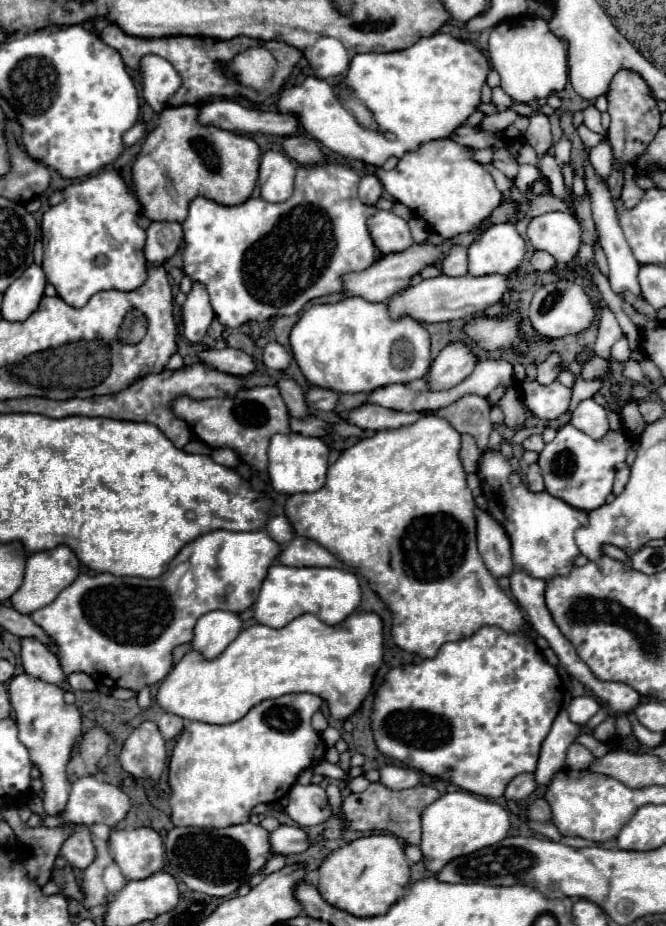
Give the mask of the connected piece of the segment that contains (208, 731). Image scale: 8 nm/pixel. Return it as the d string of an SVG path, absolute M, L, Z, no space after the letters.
M286 694L276 700L256 704L244 718L224 726L206 722L186 722L168 764L170 810L174 826L226 828L248 820L250 810L258 804L278 802L296 782L298 774L324 758L326 746L310 726L314 712L322 706L322 698L314 694Z

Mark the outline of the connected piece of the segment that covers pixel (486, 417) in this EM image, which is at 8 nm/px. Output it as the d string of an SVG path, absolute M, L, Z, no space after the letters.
M468 394L466 398L460 398L452 402L450 406L444 406L434 412L434 416L444 418L450 422L450 426L458 434L470 434L480 452L486 452L488 448L488 436L492 432L492 422L490 422L490 406L486 398Z

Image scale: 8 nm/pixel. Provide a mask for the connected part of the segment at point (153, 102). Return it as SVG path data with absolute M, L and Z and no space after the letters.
M146 56L140 66L144 80L144 100L156 114L160 114L168 106L168 100L180 88L182 80L174 66L160 56Z

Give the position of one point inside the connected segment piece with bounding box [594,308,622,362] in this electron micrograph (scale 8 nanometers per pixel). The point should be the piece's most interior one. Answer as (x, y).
(609, 332)

